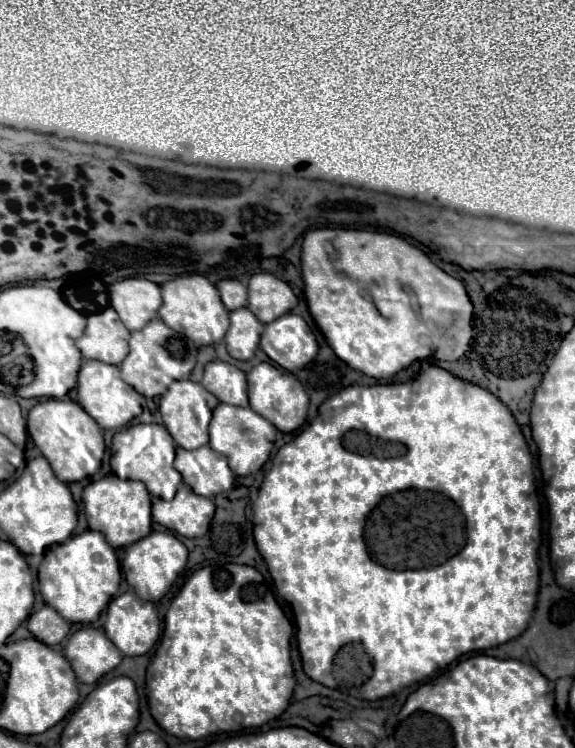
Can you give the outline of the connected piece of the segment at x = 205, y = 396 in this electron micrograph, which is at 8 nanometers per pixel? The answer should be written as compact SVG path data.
M183 379L183 381L173 383L167 389L167 393L161 397L159 411L161 411L167 431L175 439L175 443L183 449L197 449L197 447L203 447L209 443L207 427L209 427L211 413L217 403L219 403L217 397L211 395L209 391L205 391L205 387L201 387L201 383L193 383L189 379Z

